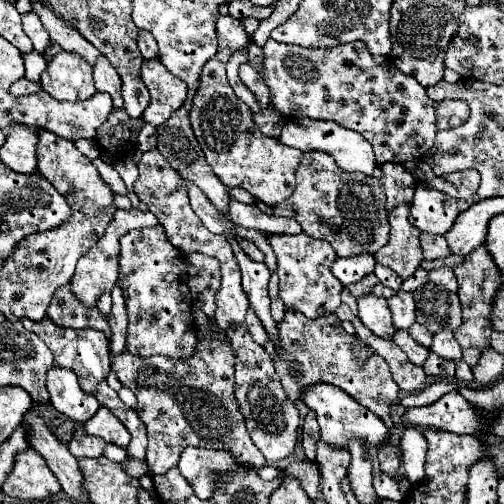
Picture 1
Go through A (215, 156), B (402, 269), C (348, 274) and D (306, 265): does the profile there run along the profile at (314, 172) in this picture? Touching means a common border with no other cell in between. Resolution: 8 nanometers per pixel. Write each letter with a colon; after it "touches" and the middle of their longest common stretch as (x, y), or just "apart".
A: touches (294, 182)
B: touches (388, 233)
C: touches (355, 255)
D: touches (322, 240)

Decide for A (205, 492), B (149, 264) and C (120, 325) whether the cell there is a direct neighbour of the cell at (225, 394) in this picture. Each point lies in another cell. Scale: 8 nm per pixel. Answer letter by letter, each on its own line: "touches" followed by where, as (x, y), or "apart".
A: touches (214, 448)
B: touches (164, 355)
C: touches (118, 353)

